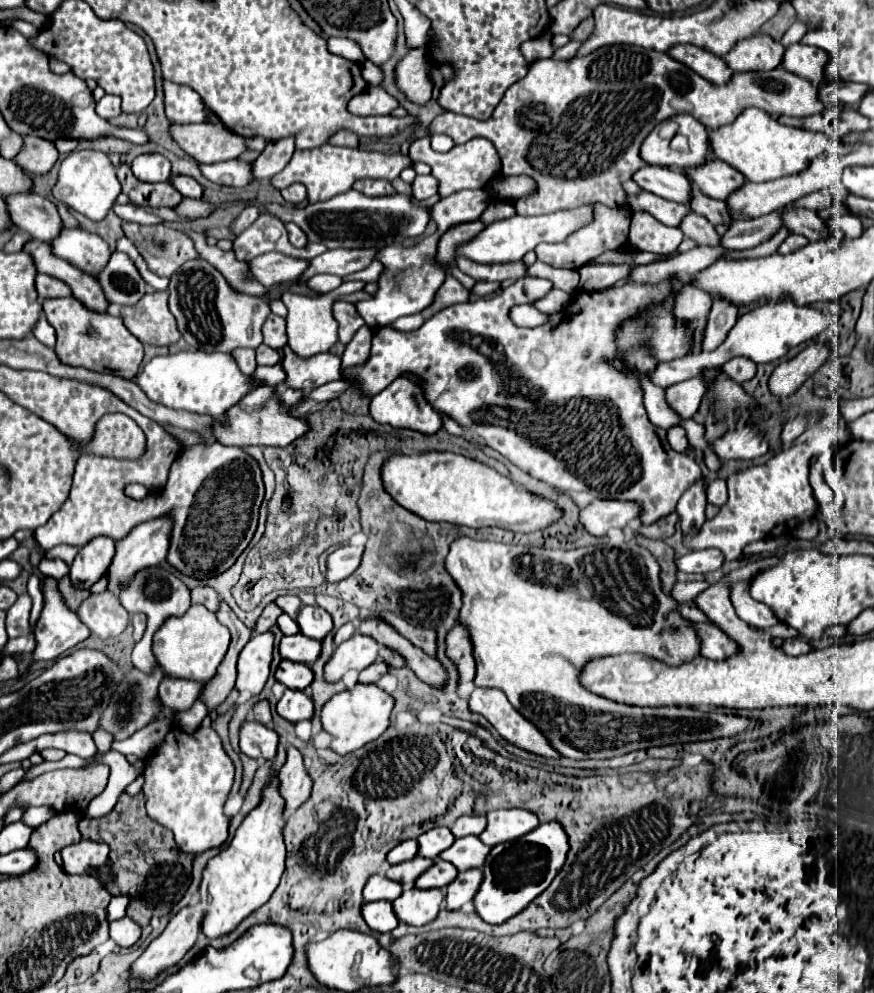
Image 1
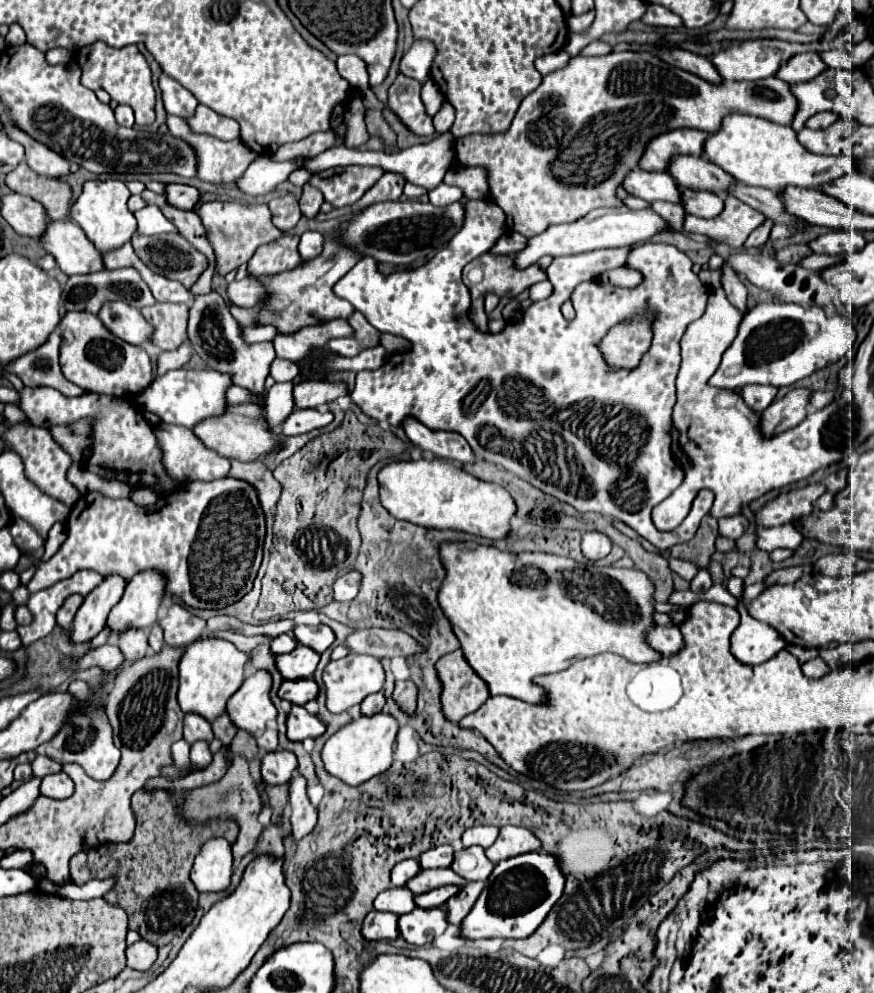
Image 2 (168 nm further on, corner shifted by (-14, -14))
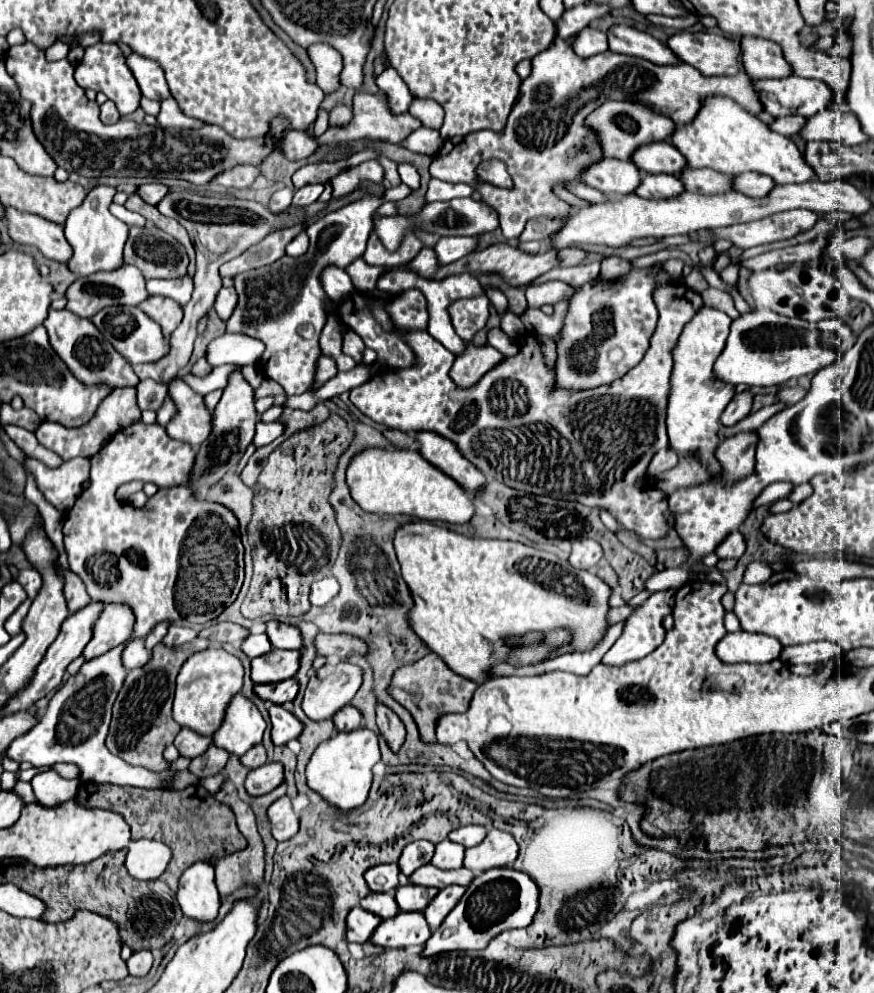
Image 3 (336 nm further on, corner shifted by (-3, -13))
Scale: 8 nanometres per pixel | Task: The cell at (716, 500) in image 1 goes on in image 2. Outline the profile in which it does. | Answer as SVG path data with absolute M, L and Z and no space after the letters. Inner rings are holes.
M730 515L730 517L722 517L718 523L720 523L720 535L736 541L738 535L742 535L746 531L748 519L744 515Z

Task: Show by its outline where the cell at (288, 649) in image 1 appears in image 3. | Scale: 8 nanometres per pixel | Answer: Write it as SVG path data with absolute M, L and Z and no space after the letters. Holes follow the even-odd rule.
M271 650L251 660L251 680L255 684L273 684L293 678L299 670L297 650Z

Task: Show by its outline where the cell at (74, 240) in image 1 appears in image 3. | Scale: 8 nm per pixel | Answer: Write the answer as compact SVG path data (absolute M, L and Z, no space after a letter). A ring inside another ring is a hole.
M5 206L3 218L13 242L37 246L49 260L67 262L67 258L71 258L71 246L65 240L63 226L55 226L55 222L47 222L37 214L21 212L11 206Z

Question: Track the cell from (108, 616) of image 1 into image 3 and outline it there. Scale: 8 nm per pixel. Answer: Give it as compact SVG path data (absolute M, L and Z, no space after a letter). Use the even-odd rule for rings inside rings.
M131 640L127 644L127 648L123 650L123 666L127 670L145 666L149 662L149 658L151 658L151 652L147 656L147 648L145 648L145 642L143 640Z

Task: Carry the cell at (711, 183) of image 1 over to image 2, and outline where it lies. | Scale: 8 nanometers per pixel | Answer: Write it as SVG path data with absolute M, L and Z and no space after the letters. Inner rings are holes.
M674 157L668 173L680 187L692 191L710 191L716 195L726 195L736 183L736 179L704 157Z

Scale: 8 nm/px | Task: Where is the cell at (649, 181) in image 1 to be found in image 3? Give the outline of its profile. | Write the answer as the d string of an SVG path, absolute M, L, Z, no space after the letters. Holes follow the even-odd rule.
M605 156L595 164L589 164L581 172L581 180L603 194L625 196L639 186L641 172L631 160L615 160Z

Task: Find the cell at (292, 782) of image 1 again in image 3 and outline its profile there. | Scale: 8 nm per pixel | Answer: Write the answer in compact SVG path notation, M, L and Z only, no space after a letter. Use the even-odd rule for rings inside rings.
M281 796L279 800L275 800L269 810L269 822L271 822L271 832L273 838L277 842L285 842L289 838L293 838L299 832L299 818L293 812L291 806L291 798L289 796Z

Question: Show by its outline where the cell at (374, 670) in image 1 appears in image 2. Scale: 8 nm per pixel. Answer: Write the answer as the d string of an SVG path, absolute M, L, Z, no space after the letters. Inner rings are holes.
M376 691L376 693L368 695L368 697L362 701L362 715L374 715L374 713L382 711L384 703L386 703L384 691Z

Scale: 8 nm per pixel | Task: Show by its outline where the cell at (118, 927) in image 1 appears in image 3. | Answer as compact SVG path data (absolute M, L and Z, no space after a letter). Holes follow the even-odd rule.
M147 950L133 952L131 958L127 960L127 968L129 968L131 976L147 976L151 966L153 966L153 956Z

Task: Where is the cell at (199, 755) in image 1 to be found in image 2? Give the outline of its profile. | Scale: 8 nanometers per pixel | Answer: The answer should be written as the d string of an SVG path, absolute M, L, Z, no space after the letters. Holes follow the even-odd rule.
M224 837L208 839L196 859L190 873L198 891L222 891L230 885L232 875L232 845Z

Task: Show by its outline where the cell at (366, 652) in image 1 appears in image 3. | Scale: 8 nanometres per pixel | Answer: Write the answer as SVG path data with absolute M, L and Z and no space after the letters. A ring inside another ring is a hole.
M349 662L325 664L311 674L301 708L315 722L329 720L337 710L351 702L361 682L363 674L359 666Z

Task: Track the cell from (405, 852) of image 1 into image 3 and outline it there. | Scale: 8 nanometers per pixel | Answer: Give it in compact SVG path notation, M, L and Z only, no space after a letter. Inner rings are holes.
M397 864L373 866L363 876L365 876L365 882L367 882L371 892L391 892L399 884L399 868L397 868Z

